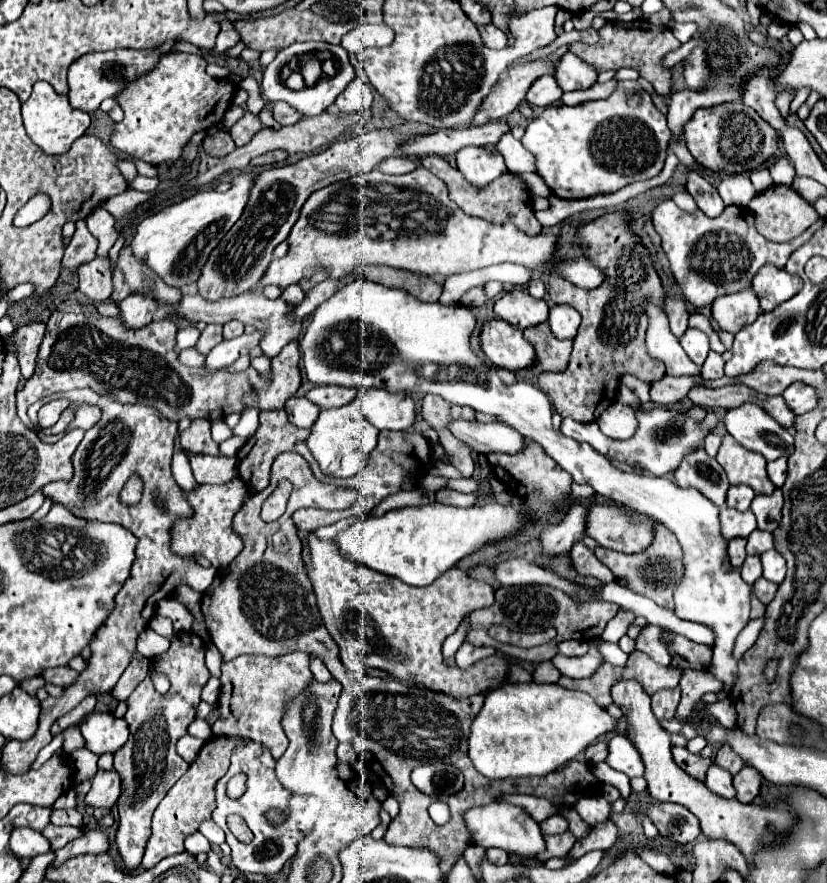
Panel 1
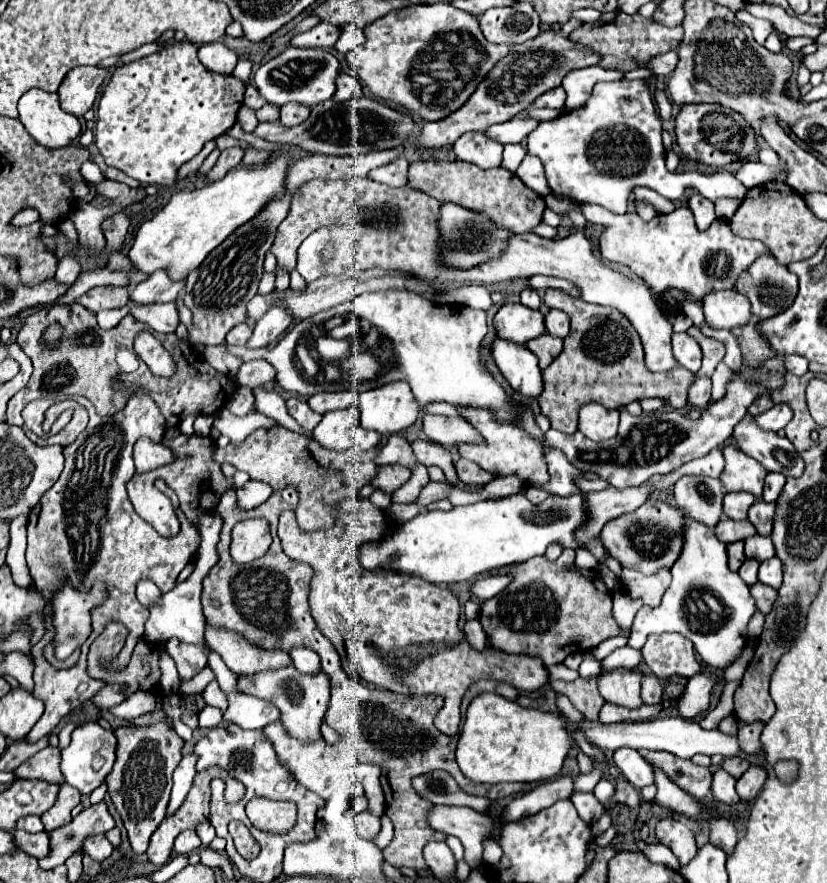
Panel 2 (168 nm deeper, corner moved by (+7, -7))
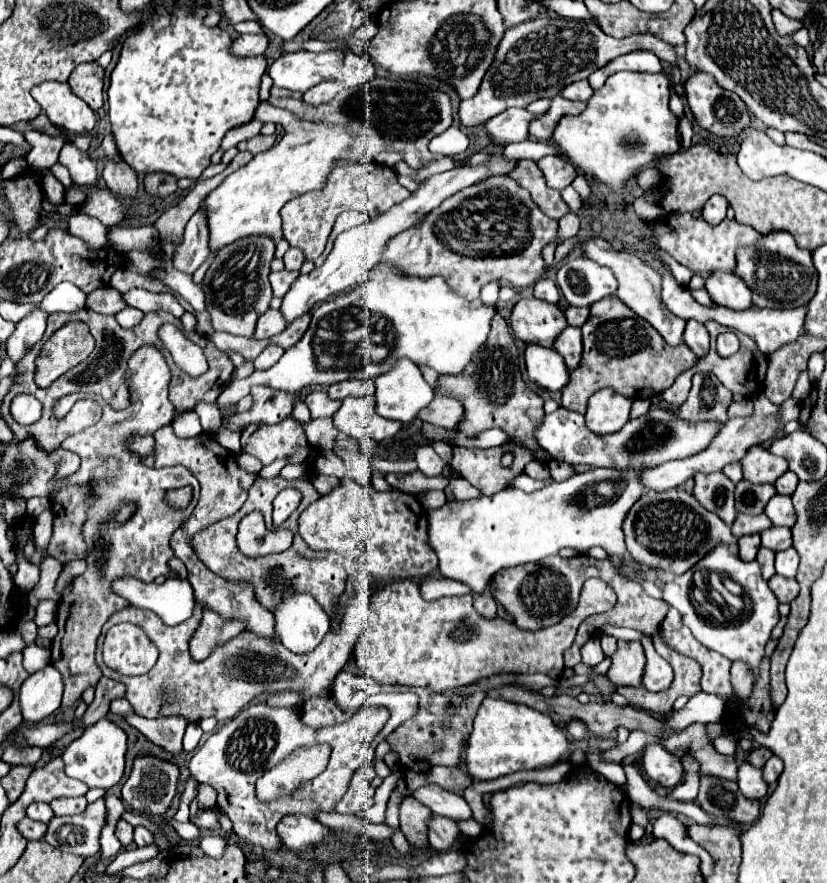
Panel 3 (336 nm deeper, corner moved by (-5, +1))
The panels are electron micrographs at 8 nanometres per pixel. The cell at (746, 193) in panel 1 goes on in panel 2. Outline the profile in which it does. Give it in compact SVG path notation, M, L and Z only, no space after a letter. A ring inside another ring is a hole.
M619 80L619 82L595 84L593 94L583 108L561 114L555 120L547 120L547 122L539 124L537 130L533 130L527 136L527 152L535 154L543 160L547 182L549 182L553 194L565 196L579 204L587 204L587 202L599 204L615 214L627 212L627 200L635 186L647 186L669 200L679 200L683 196L683 188L697 188L709 200L717 200L721 196L731 196L731 198L743 200L747 194L747 188L743 184L739 184L739 180L727 170L719 170L711 176L705 176L699 172L695 172L691 176L681 176L681 174L673 174L665 168L665 148L661 142L661 120L655 112L651 88L643 80Z

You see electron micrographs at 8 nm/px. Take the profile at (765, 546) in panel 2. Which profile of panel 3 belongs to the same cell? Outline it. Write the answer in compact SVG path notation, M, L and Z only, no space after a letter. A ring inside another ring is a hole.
M771 526L761 534L761 546L779 552L779 550L787 550L791 546L791 530L789 528L779 528L779 526Z

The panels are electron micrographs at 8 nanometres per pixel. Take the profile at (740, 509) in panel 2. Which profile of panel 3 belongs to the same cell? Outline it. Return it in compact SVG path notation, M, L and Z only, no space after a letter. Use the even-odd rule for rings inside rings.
M741 480L735 488L735 506L737 512L745 514L761 514L769 498L775 496L773 484L751 484L747 480Z

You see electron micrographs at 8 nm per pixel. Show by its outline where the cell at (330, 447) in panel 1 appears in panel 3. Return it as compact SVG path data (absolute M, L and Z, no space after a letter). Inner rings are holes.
M361 396L361 398L347 398L341 402L341 408L333 416L335 428L355 440L371 438L375 442L391 440L399 434L401 426L397 420L381 418L375 412L375 398Z

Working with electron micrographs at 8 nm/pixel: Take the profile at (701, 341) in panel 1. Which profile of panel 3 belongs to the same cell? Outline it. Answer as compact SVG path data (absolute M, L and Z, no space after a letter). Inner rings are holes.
M689 320L687 328L685 328L685 344L695 352L697 358L707 356L709 352L709 332L703 324Z

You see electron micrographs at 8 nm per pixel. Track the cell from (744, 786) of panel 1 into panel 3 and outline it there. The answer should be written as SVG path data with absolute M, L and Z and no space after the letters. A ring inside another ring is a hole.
M771 756L765 762L765 766L763 766L763 780L767 784L775 784L777 778L779 778L779 774L781 774L781 770L783 770L783 762L777 756Z

